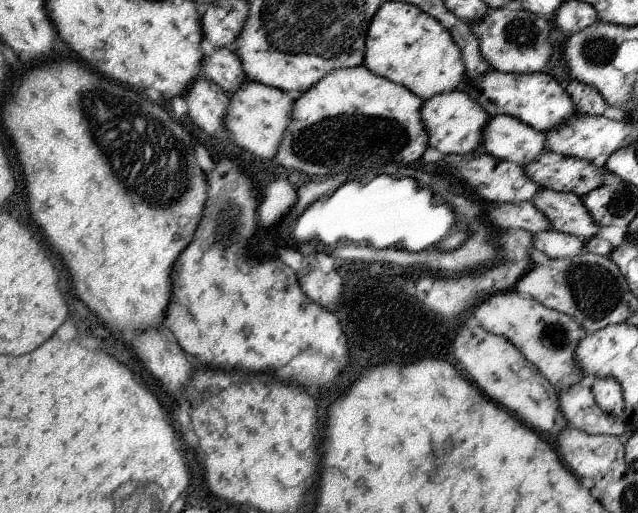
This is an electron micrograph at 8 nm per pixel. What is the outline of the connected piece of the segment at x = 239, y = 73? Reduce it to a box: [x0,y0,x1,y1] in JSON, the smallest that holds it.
[201,49,249,95]

